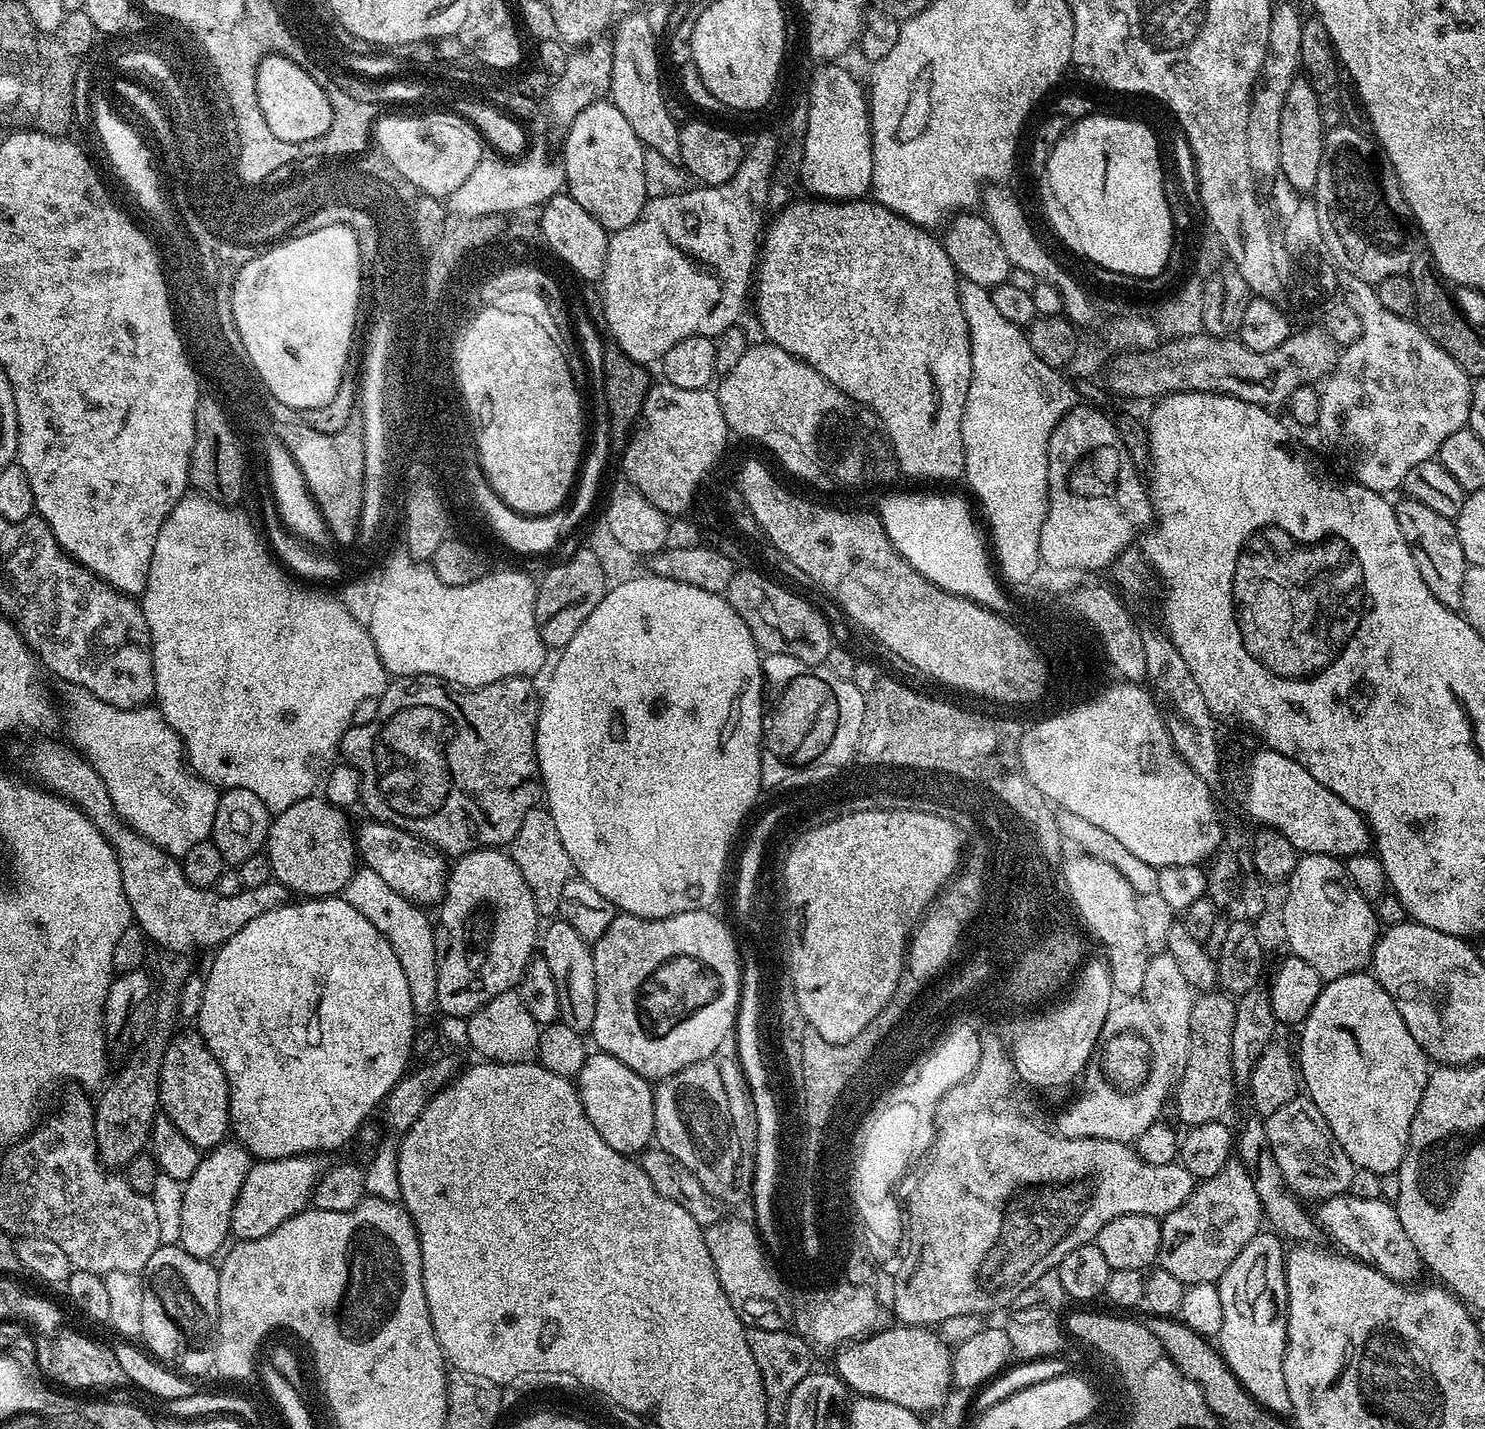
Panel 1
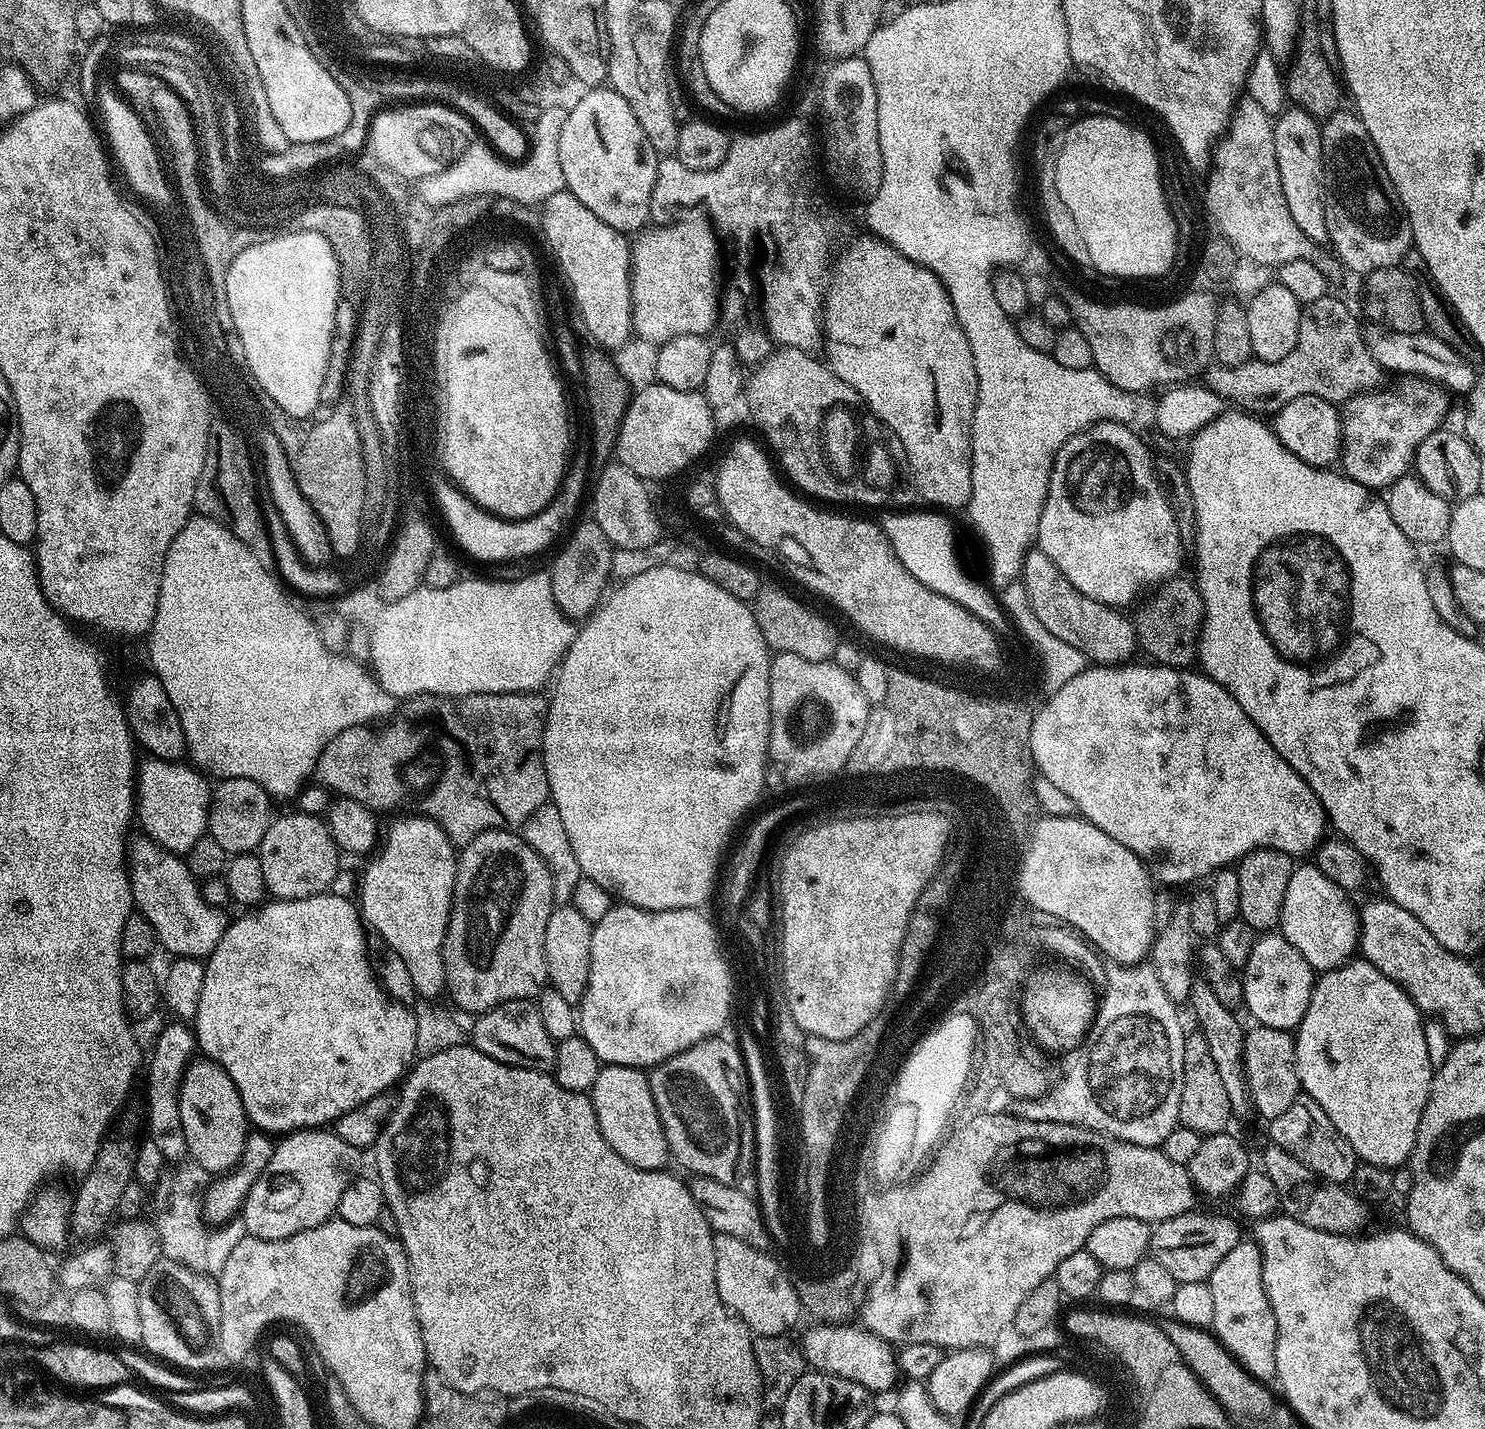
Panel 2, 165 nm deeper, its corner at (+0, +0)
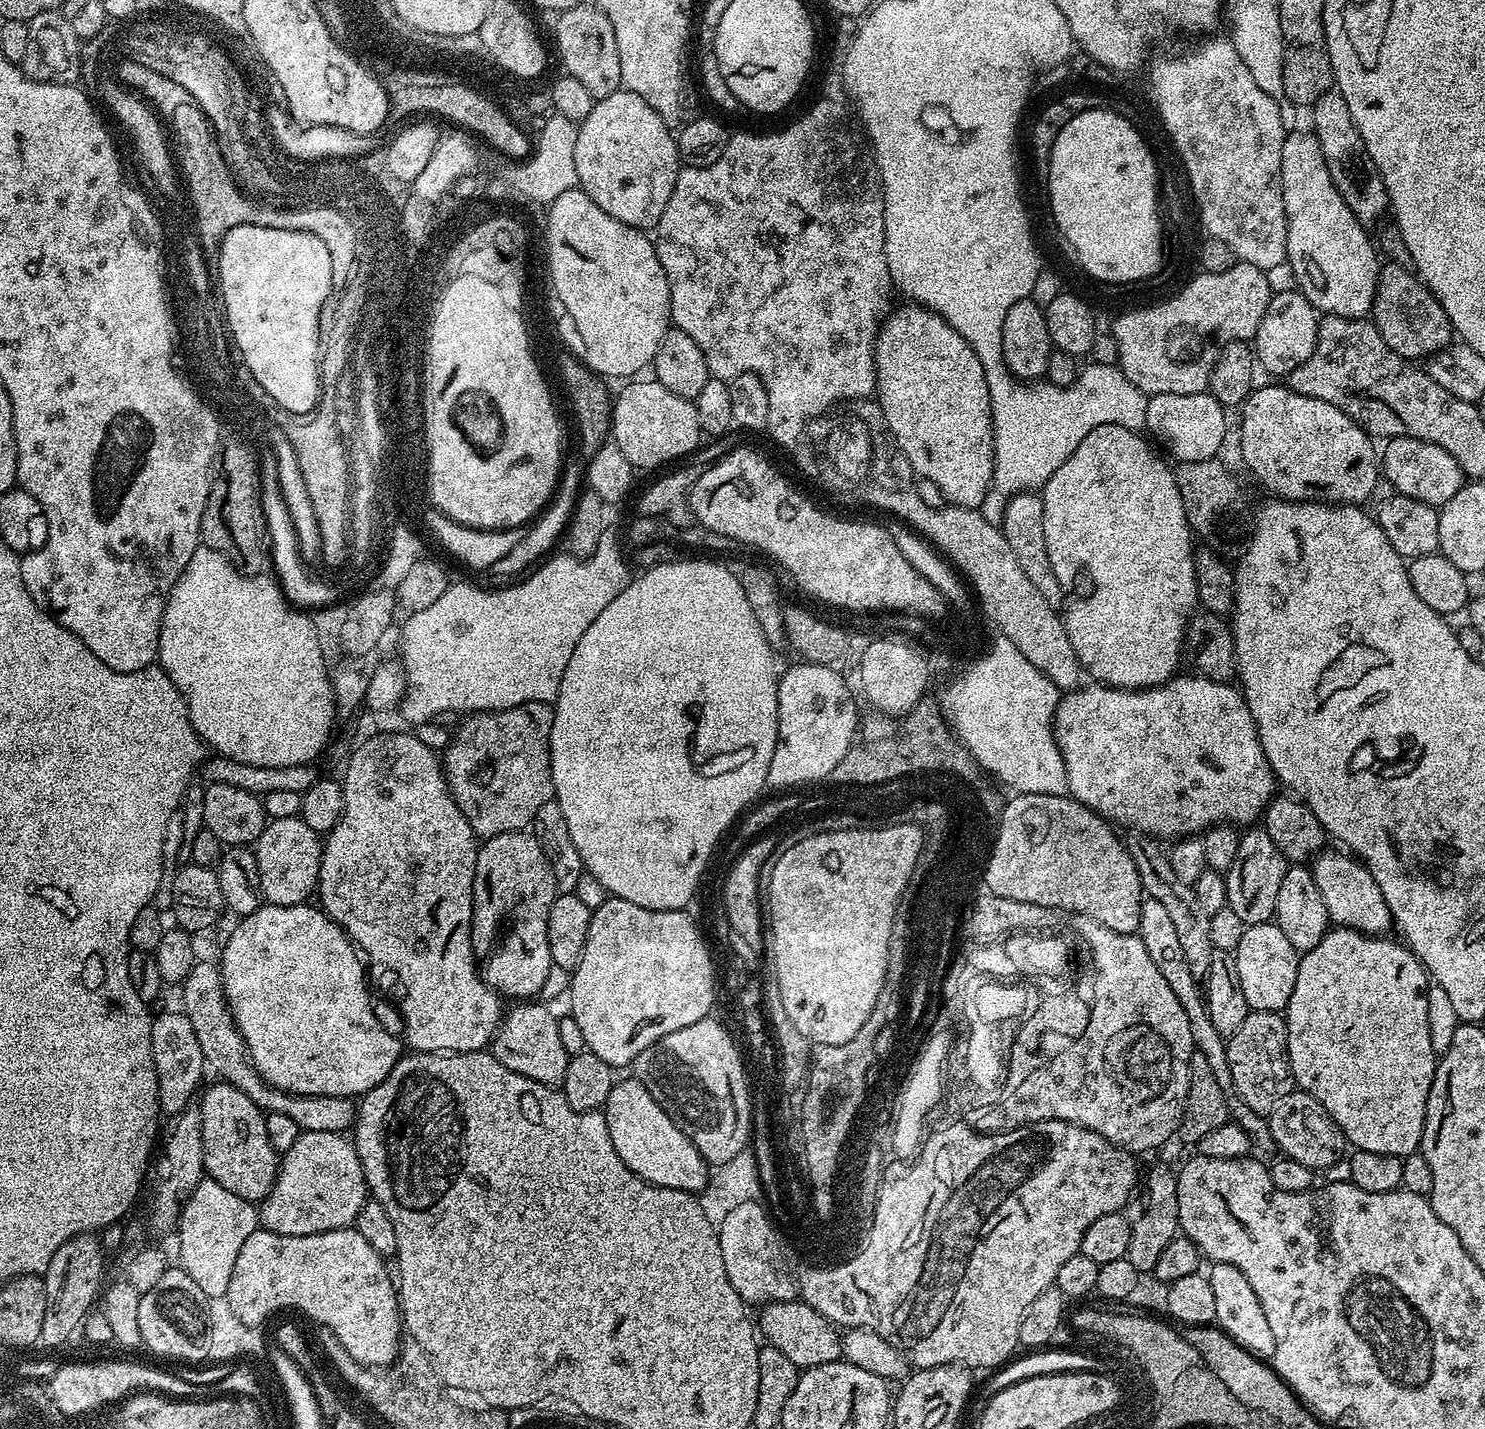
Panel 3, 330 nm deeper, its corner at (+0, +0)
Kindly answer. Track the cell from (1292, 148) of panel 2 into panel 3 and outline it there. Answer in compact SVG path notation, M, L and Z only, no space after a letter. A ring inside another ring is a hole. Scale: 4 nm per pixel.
M1289 131L1282 142L1280 193L1286 222L1286 261L1293 268L1298 291L1316 307L1317 313L1359 320L1371 313L1382 260L1373 237L1372 240L1368 237L1369 229L1346 206L1342 194L1338 194L1338 186L1334 186L1330 170L1326 170L1326 158L1315 132L1300 131Z

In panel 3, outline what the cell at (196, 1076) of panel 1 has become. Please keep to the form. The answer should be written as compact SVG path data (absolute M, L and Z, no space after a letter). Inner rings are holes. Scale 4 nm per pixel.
M215 1082L208 1089L203 1089L199 1097L198 1105L201 1110L201 1138L204 1147L204 1171L213 1180L217 1180L226 1190L238 1194L244 1200L259 1202L268 1195L276 1181L276 1169L278 1167L278 1153L272 1148L272 1143L266 1130L264 1121L265 1113L242 1090L238 1090L233 1084Z

